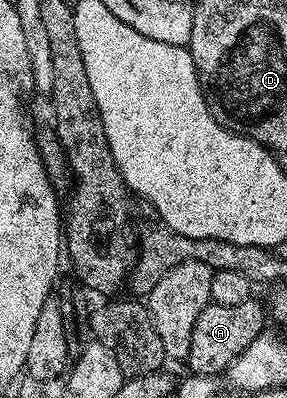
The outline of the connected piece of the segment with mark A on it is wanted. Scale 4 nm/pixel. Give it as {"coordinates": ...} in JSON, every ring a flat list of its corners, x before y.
{"coordinates":[[252,298,241,302,241,306,221,306,220,304,210,303,207,309,197,318,193,326,193,338,189,338,189,354,185,361,186,367,191,367,190,371,197,376,218,377,218,372,226,373,236,358,246,350,258,336,264,335,263,316,265,320,265,308,257,302,258,299]]}

